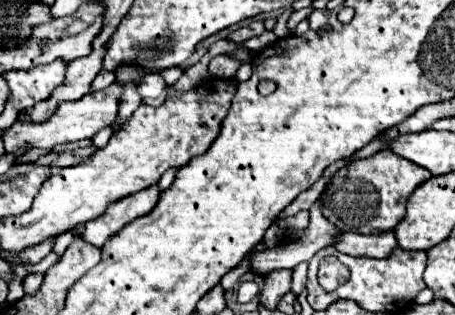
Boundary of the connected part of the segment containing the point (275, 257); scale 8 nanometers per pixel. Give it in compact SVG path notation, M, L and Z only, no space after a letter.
M321 197L311 205L311 223L305 231L297 233L289 243L281 243L273 249L253 253L251 271L253 273L271 273L273 269L293 269L295 265L309 261L319 249L333 245L341 231L321 215Z

